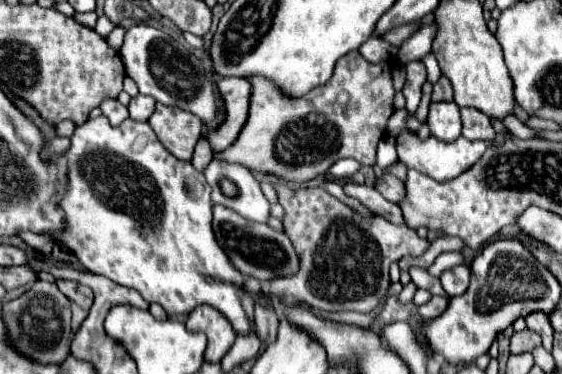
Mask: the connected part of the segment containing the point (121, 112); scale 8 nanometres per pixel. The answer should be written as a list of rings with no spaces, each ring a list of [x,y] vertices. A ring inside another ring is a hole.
[[[105,99],[105,101],[101,103],[101,111],[103,111],[103,115],[109,119],[109,123],[111,123],[113,127],[121,125],[121,123],[129,117],[127,107],[123,107],[117,99]]]

